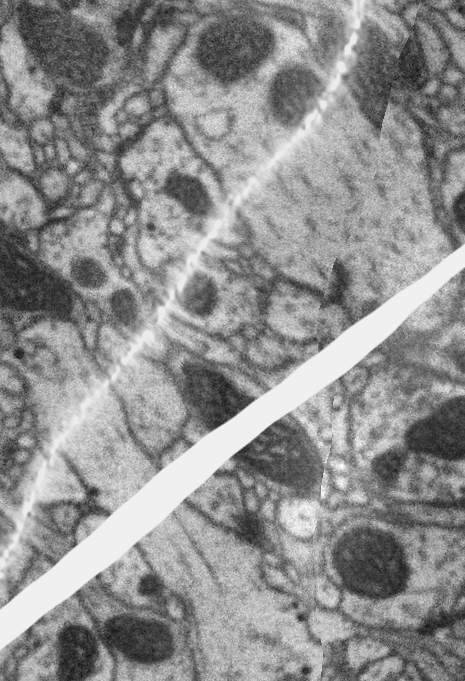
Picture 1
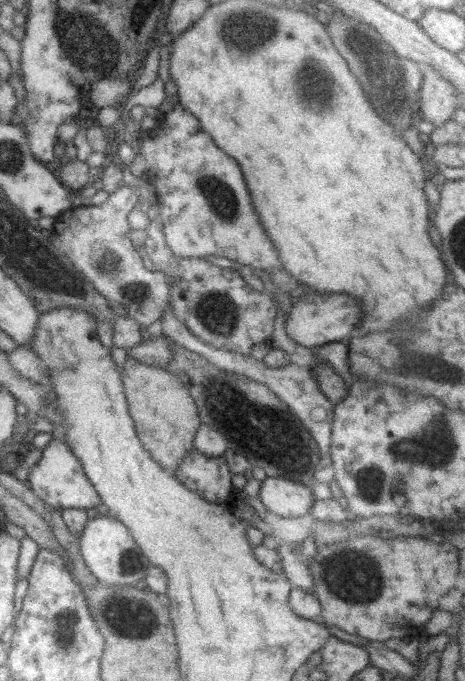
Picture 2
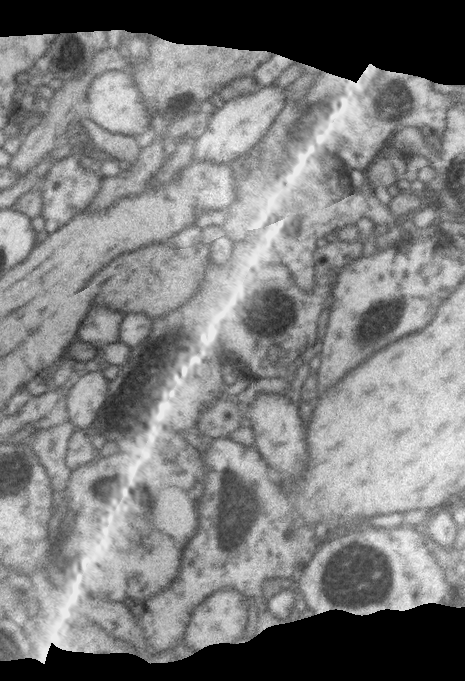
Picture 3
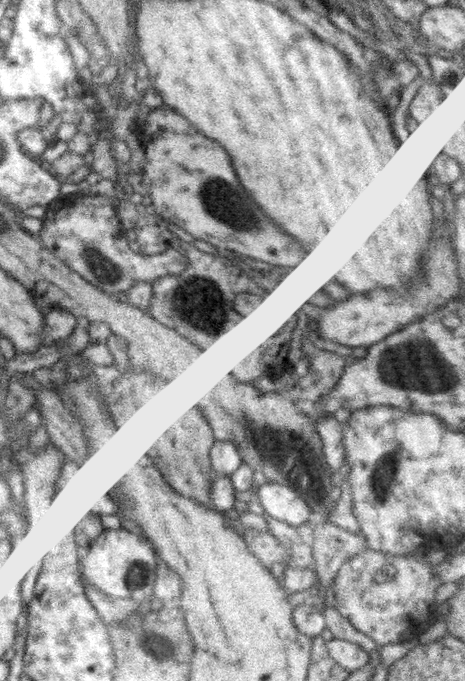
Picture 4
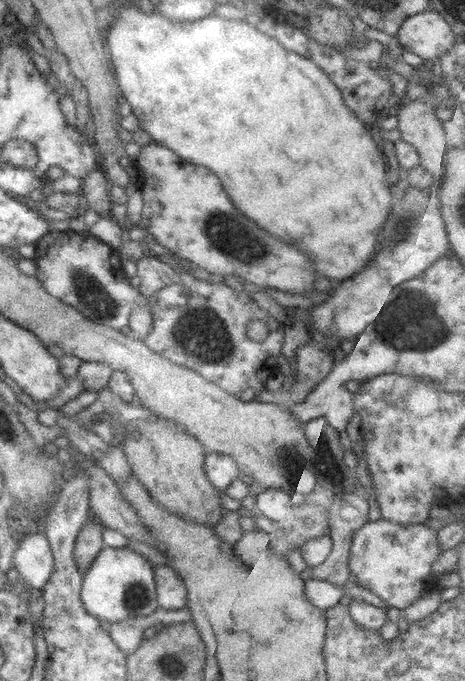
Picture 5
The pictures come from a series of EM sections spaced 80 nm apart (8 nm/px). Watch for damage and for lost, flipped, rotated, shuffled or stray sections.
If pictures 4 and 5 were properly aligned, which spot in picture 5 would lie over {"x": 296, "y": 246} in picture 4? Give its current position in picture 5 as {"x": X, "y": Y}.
{"x": 293, "y": 265}

